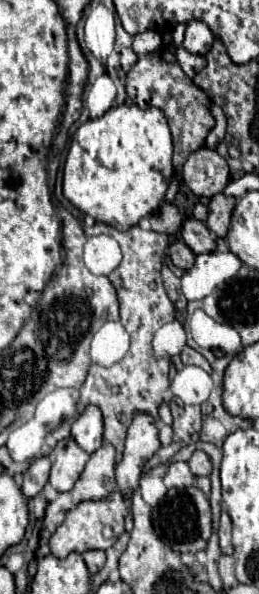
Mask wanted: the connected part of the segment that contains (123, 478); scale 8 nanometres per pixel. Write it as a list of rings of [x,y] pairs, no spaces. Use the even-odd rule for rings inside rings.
[[[135,413],[129,429],[123,459],[115,469],[117,485],[123,495],[133,493],[139,487],[139,477],[143,473],[143,465],[155,455],[161,447],[157,421],[147,413]]]

